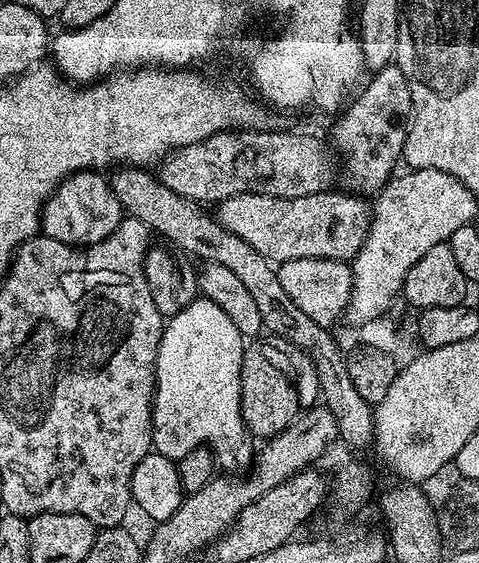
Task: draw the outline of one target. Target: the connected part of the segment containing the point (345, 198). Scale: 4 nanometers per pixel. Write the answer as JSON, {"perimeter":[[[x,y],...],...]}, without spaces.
{"perimeter":[[[329,188],[297,198],[239,194],[219,202],[214,217],[273,264],[303,258],[333,258],[348,262],[356,257],[368,235],[370,206],[363,197],[351,192],[335,194],[334,191]]]}

